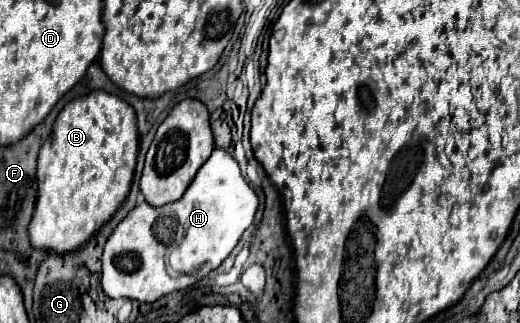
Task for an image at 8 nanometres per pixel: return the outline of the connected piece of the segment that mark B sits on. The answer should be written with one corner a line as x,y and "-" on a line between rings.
92,91
70,101
54,121
52,133
44,141
38,157
38,199
30,223
30,241
36,249
70,253
80,249
124,203
130,193
138,155
138,127
134,109
104,91

